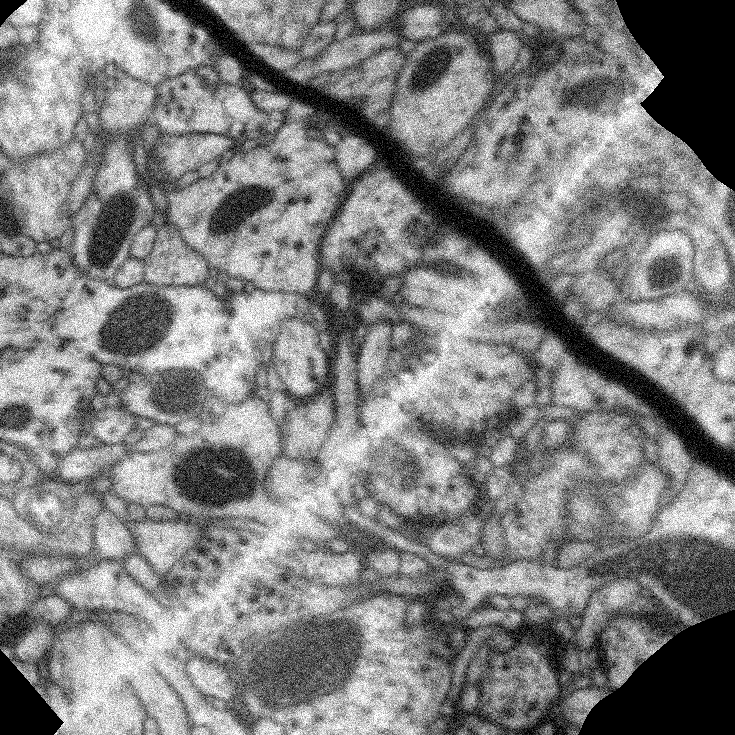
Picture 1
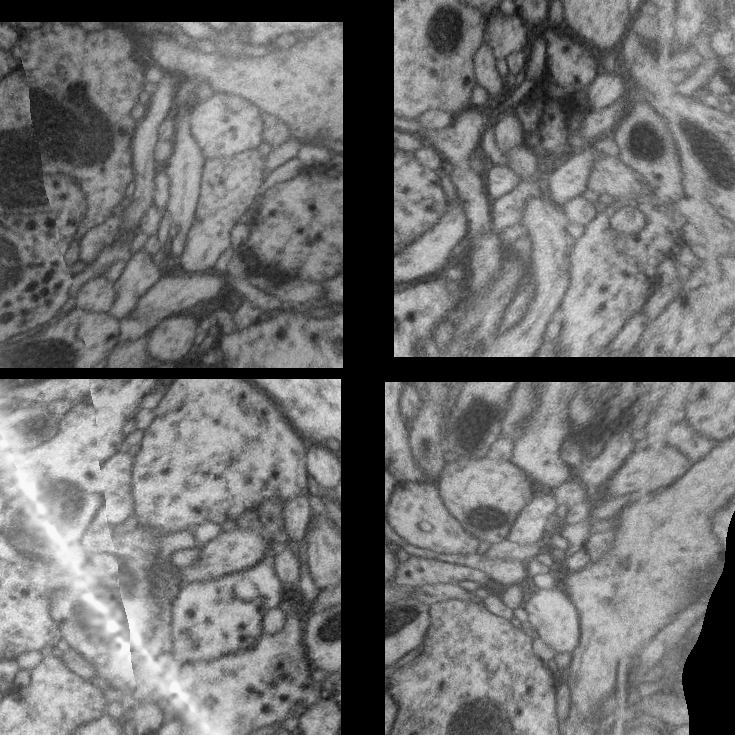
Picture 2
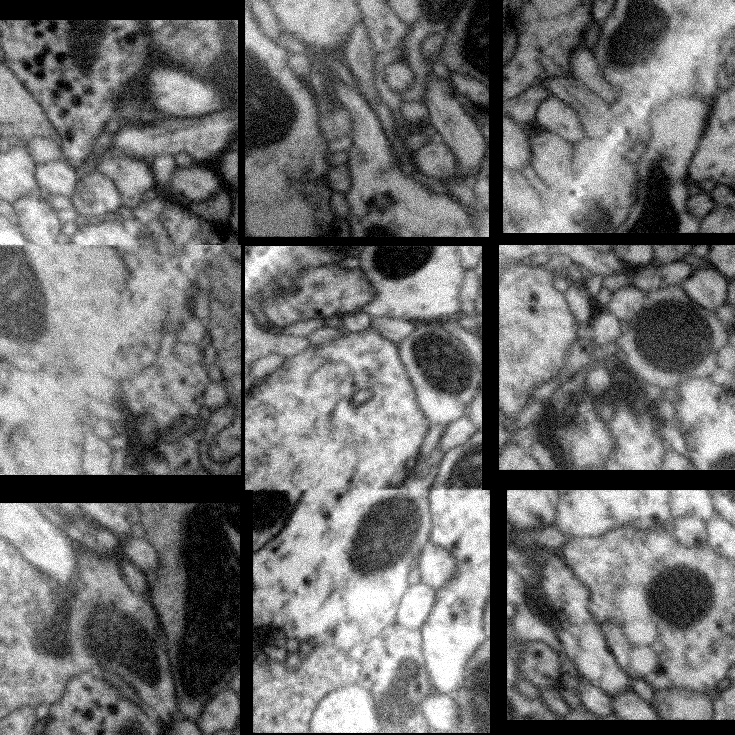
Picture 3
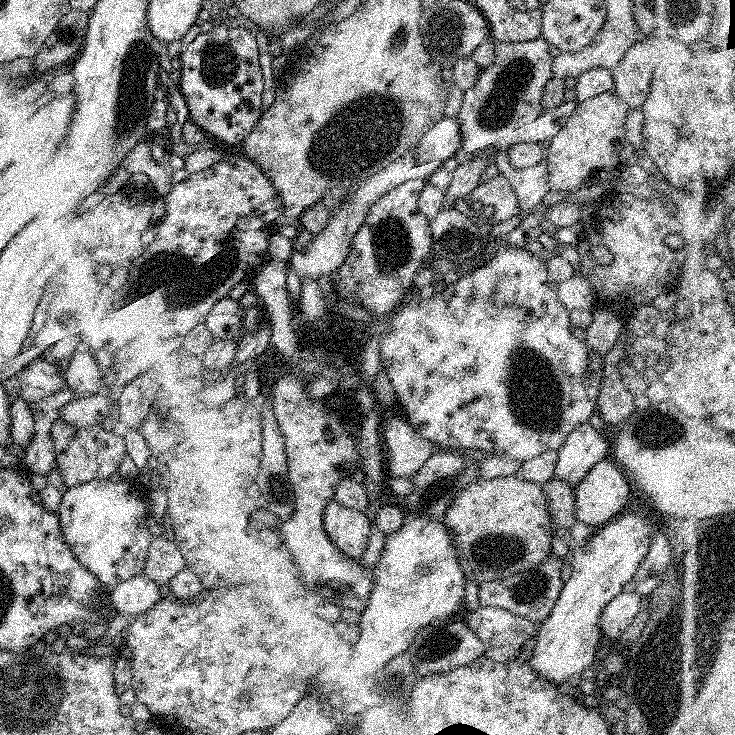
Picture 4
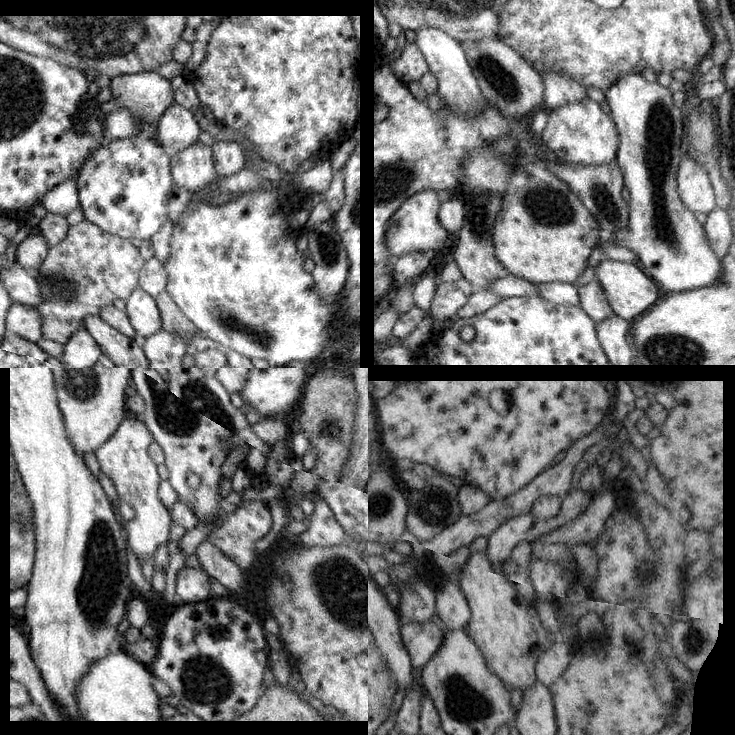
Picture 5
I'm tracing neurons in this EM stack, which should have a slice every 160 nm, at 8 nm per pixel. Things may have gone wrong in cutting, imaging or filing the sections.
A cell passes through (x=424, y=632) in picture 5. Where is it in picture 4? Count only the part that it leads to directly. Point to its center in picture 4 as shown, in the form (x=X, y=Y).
(x=437, y=145)

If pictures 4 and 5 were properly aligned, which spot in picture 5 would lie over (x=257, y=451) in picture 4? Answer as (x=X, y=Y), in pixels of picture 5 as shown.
(x=299, y=310)

